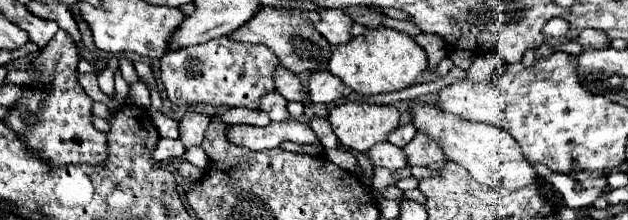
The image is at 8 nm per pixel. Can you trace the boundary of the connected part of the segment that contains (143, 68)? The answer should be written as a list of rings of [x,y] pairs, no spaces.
[[[136,60],[136,62],[134,62],[134,67],[137,75],[140,76],[142,80],[146,80],[146,82],[148,82],[148,84],[152,84],[152,86],[156,86],[156,78],[152,76],[152,72],[150,72],[150,68],[148,68],[148,64],[146,64],[146,62]]]

